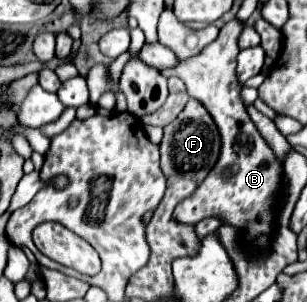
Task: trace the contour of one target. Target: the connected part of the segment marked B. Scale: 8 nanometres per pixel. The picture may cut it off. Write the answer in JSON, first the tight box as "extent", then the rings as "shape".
{"extent":[165,19,283,255],"shape":[[[231,19],[225,23],[219,31],[219,37],[209,43],[199,55],[189,57],[181,61],[173,69],[165,69],[165,77],[179,77],[187,85],[187,95],[201,101],[205,109],[213,115],[213,121],[217,123],[221,131],[221,157],[217,165],[213,167],[213,173],[197,187],[193,197],[187,197],[181,201],[181,205],[175,209],[175,217],[183,223],[197,223],[205,217],[219,215],[225,223],[235,225],[241,229],[243,237],[255,245],[257,253],[267,255],[269,245],[275,233],[275,213],[279,211],[281,197],[281,175],[283,169],[277,165],[277,159],[273,157],[273,151],[269,145],[265,145],[265,139],[257,133],[253,121],[249,121],[247,109],[241,105],[241,85],[235,77],[237,67],[237,39],[243,31],[245,23],[239,19]]]}

